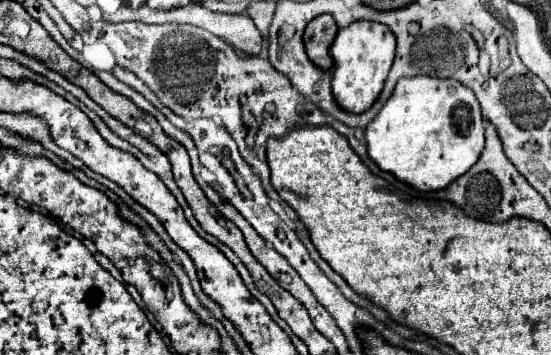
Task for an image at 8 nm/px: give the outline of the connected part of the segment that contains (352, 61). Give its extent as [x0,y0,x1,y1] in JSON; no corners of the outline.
[329,20,395,114]

